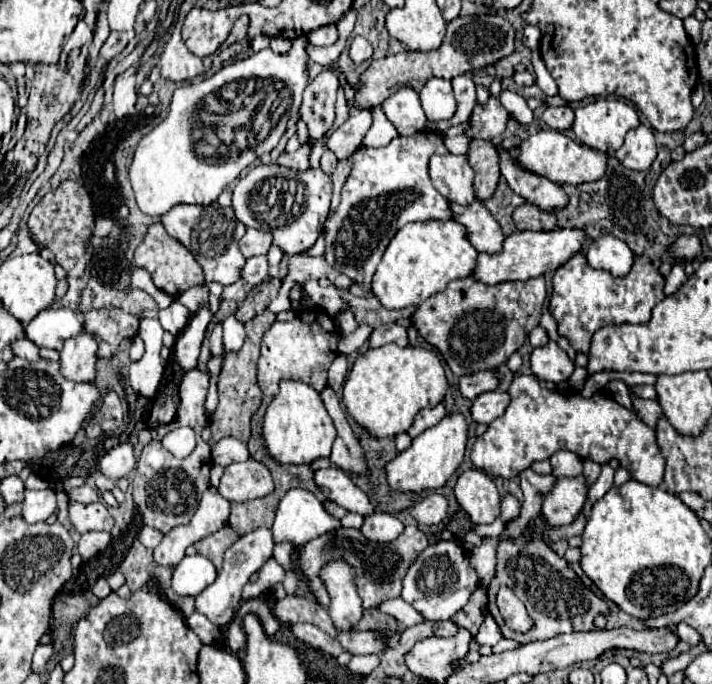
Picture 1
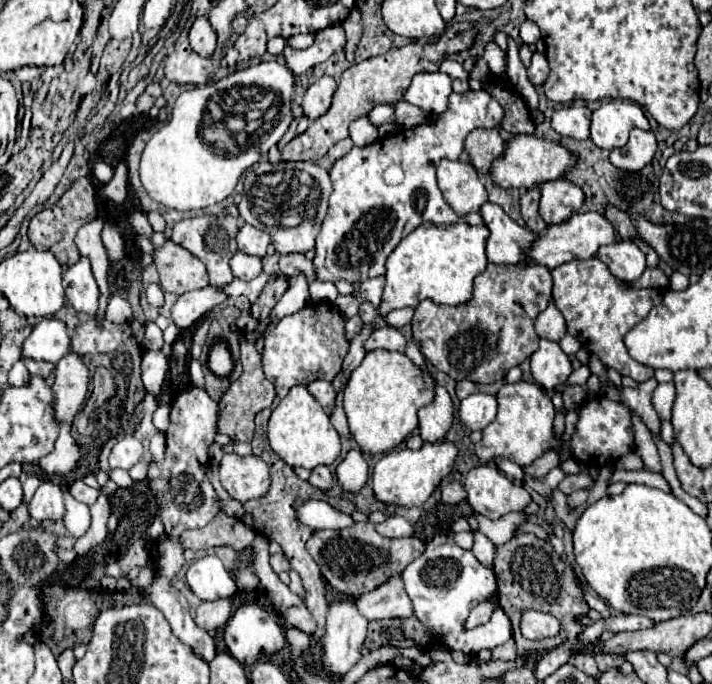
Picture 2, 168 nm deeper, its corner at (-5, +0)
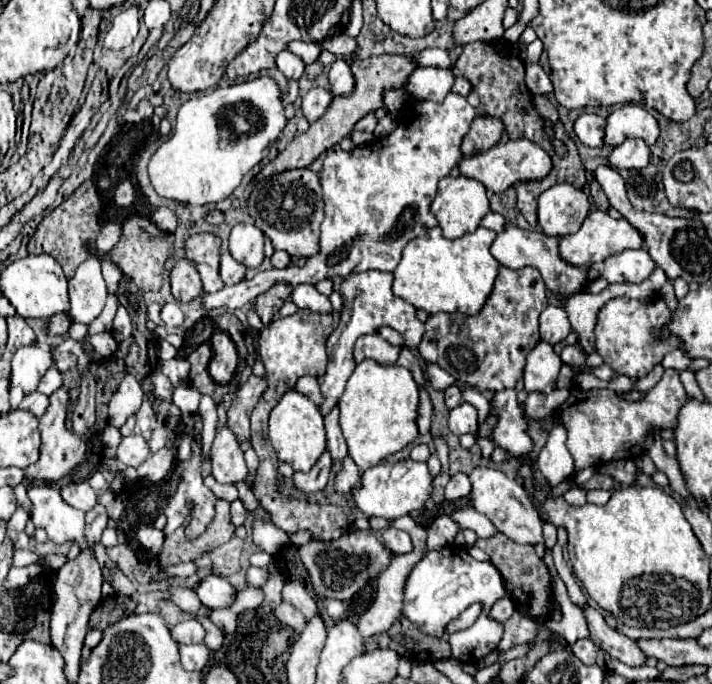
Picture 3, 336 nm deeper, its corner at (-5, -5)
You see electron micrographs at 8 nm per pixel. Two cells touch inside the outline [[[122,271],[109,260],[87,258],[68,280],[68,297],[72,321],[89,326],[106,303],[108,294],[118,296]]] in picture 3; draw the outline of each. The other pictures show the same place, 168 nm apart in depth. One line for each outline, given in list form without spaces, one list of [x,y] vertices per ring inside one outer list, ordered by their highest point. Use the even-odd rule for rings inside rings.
[[[87,258],[76,269],[75,275],[68,280],[68,297],[72,321],[89,326],[106,303],[108,290],[102,276],[100,258]]]
[[[109,260],[102,261],[102,276],[108,294],[118,296],[119,282],[121,282],[121,278],[124,277],[119,267],[116,267],[115,264]]]

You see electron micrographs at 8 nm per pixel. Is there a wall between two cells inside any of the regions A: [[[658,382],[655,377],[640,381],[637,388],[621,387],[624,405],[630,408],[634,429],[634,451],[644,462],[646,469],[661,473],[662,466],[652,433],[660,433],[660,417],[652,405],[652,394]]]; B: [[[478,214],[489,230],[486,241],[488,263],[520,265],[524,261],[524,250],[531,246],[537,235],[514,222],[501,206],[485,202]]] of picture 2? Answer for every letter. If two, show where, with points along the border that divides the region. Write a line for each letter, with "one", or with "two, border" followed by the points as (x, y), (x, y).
A: two, border (630, 410), (632, 409), (640, 417), (651, 433)
B: one

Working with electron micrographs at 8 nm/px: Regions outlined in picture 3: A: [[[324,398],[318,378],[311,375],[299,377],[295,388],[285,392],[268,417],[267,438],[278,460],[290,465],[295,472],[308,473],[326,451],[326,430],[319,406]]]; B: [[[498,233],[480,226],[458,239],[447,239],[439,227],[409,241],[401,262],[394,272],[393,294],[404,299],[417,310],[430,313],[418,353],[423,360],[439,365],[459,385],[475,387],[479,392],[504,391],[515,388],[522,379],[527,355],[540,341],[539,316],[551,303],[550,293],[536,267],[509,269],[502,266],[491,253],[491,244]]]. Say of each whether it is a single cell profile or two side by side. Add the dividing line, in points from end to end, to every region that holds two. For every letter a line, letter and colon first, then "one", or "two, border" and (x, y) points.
A: two, border (293, 389), (304, 394), (318, 406)
B: two, border (502, 266), (498, 270), (492, 289), (484, 304), (474, 315), (441, 311), (430, 315)

